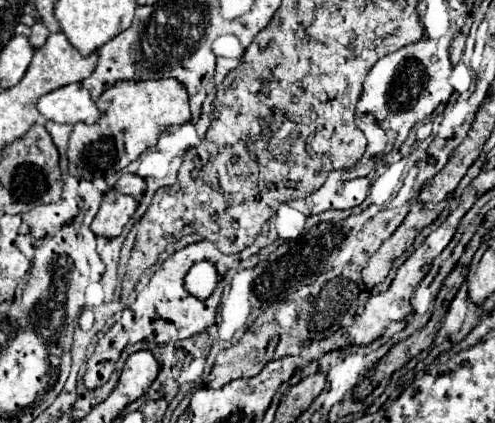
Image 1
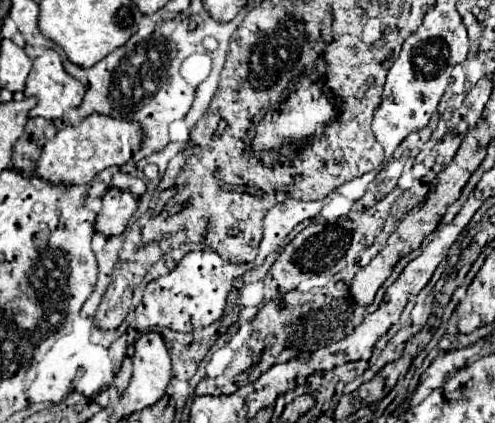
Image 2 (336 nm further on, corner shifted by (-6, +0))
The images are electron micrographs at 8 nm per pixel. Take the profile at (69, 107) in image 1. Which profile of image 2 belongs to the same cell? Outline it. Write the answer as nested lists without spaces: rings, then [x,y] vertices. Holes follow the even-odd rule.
[[[44,50],[36,60],[34,60],[34,66],[26,78],[26,86],[24,86],[24,96],[30,98],[34,96],[38,100],[38,104],[30,110],[30,116],[36,118],[36,116],[42,116],[42,118],[48,118],[48,120],[56,120],[56,118],[62,118],[64,110],[66,108],[76,108],[80,106],[82,98],[84,98],[84,86],[80,82],[76,82],[76,78],[72,78],[64,66],[62,66],[62,60],[58,56],[56,50]]]

